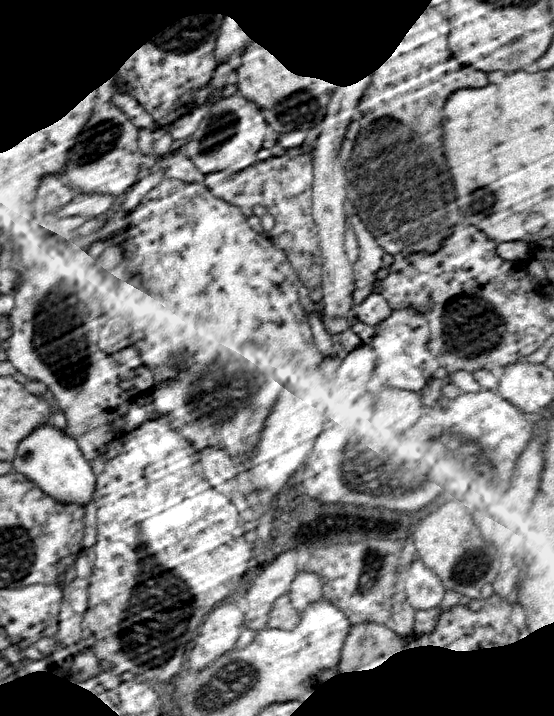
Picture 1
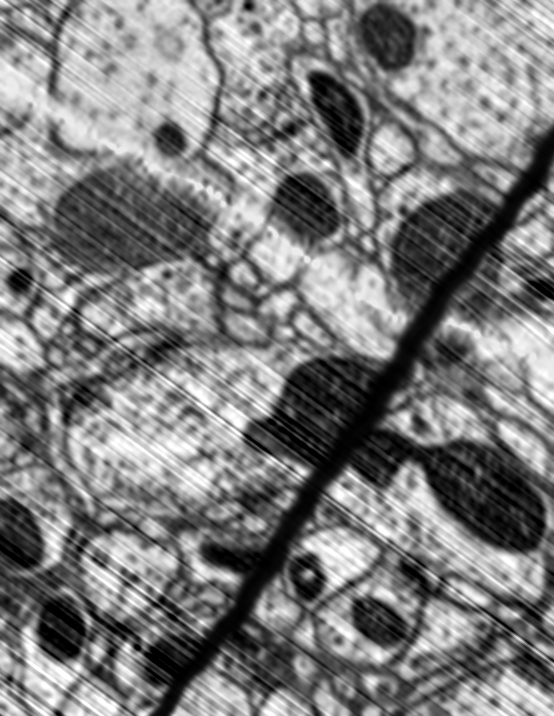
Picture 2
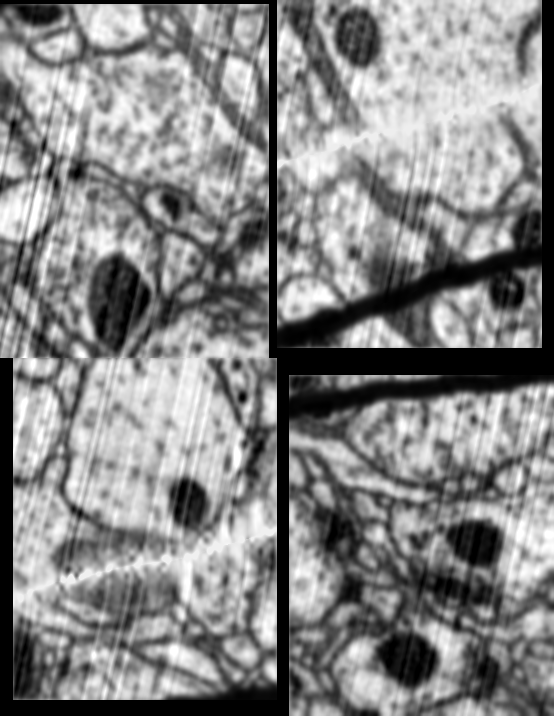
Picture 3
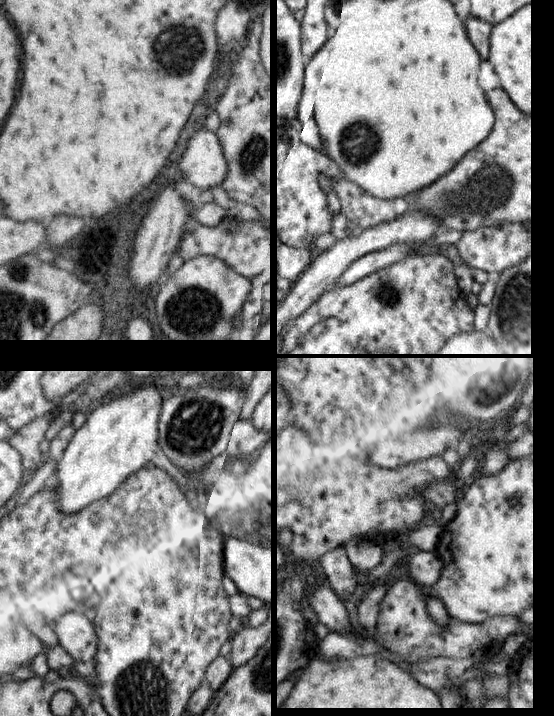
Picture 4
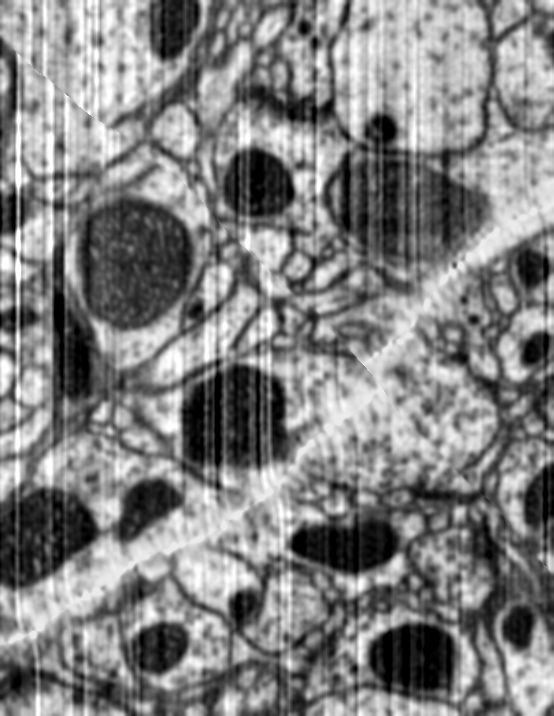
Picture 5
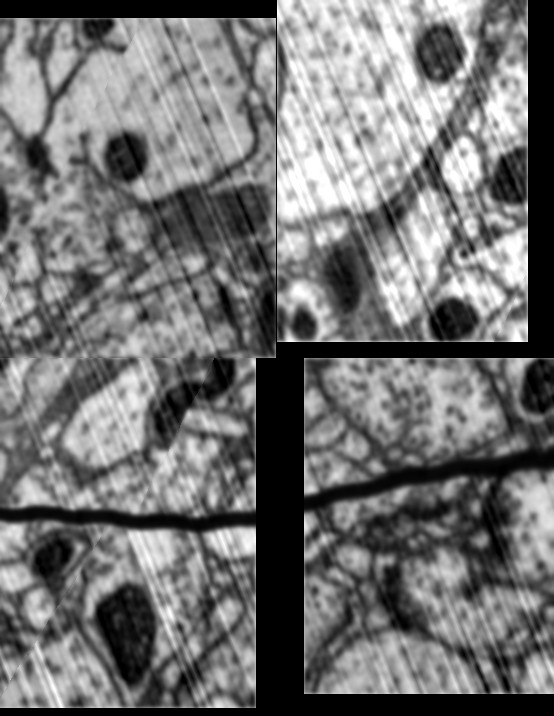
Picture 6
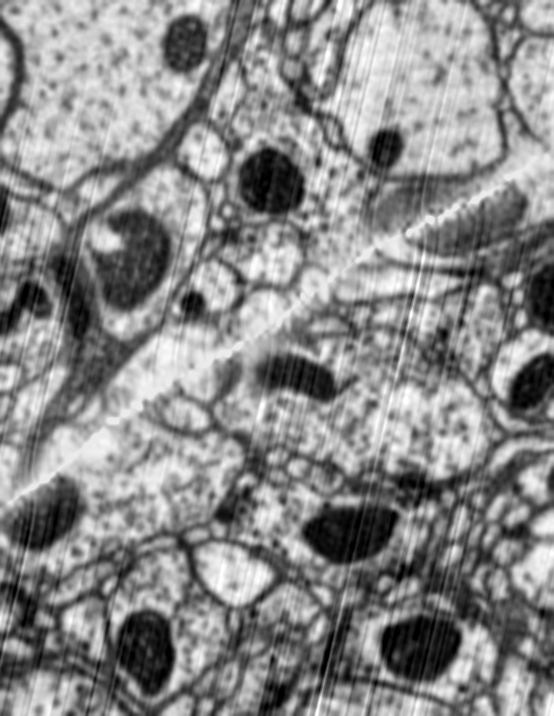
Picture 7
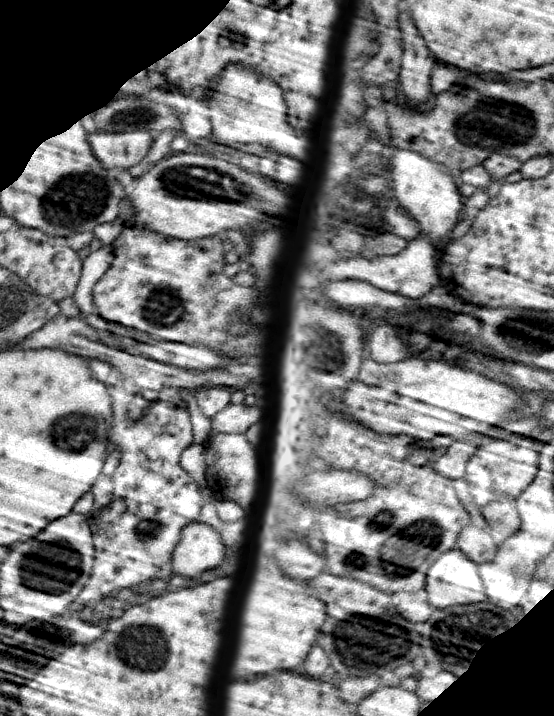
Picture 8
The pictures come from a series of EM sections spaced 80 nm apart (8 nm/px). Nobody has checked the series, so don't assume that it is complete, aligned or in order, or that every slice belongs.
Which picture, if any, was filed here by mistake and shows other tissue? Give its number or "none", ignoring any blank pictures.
none

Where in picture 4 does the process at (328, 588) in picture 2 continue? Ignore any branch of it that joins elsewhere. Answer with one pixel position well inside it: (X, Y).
(258, 570)

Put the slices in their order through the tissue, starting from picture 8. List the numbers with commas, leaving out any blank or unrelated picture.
8, 4, 6, 3, 7, 1, 5, 2

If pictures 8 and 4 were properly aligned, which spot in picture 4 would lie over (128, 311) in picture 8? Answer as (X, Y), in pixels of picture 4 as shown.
(411, 269)

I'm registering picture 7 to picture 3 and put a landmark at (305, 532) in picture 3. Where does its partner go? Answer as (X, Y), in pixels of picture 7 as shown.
(531, 525)

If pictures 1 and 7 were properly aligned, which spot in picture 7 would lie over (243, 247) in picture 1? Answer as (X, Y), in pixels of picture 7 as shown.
(424, 374)

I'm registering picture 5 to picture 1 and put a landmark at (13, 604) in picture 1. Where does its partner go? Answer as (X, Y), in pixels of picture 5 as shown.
(107, 658)

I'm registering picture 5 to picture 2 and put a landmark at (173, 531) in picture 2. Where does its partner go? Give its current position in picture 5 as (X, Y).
(412, 525)

